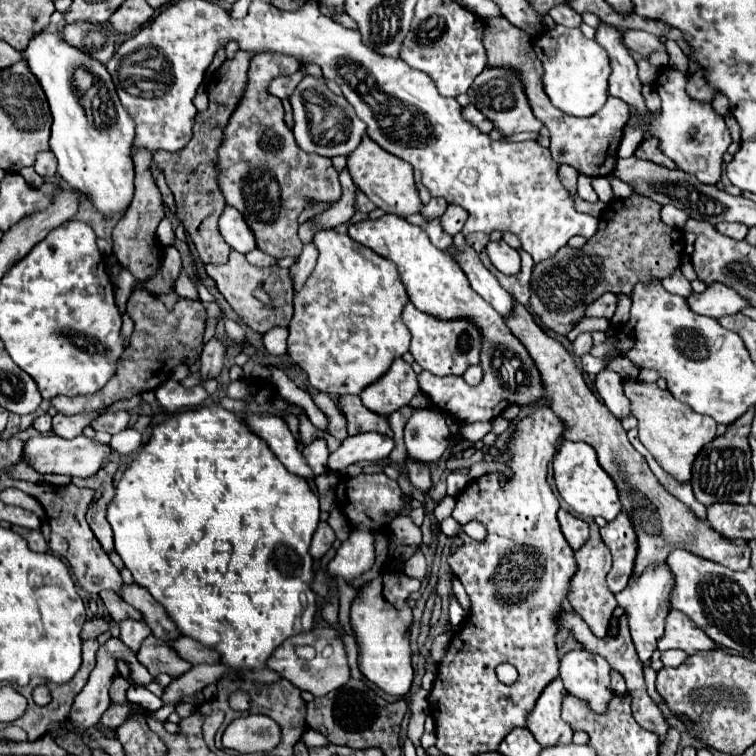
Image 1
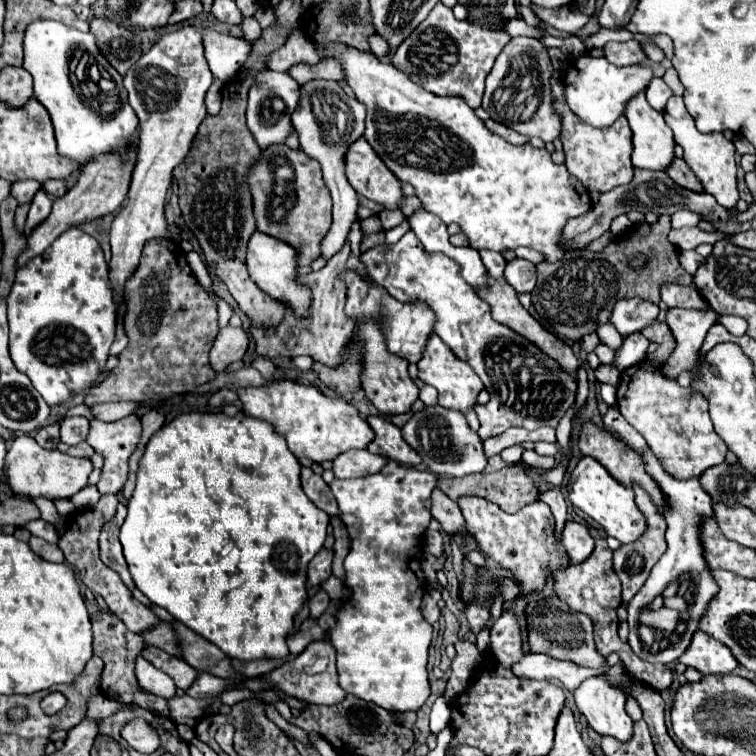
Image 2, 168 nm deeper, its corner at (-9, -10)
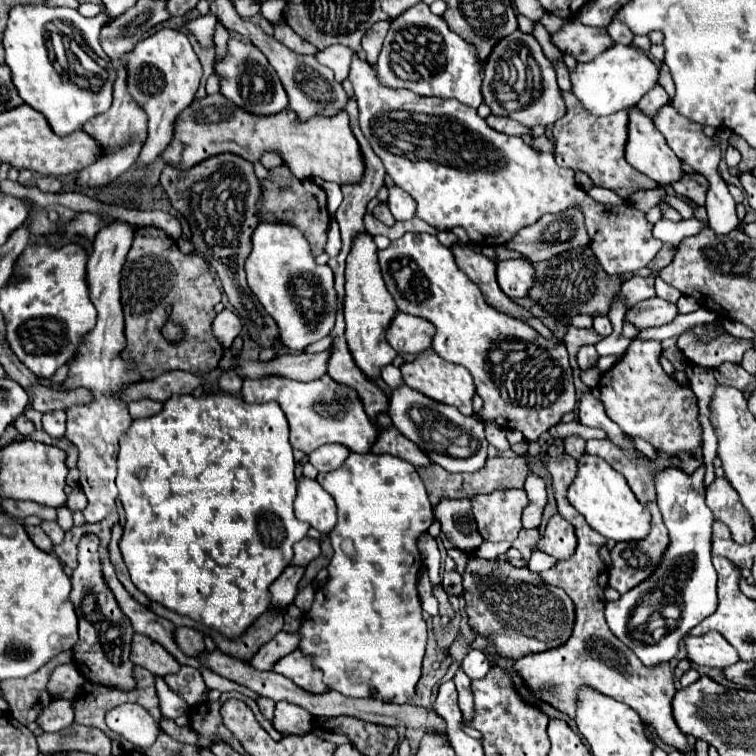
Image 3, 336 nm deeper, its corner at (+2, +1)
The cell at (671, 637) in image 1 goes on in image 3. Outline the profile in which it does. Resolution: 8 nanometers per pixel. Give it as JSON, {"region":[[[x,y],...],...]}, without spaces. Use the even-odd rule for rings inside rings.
{"region":[[[707,632],[703,636],[687,634],[683,642],[687,658],[697,666],[727,668],[739,660],[735,648],[719,632]]]}

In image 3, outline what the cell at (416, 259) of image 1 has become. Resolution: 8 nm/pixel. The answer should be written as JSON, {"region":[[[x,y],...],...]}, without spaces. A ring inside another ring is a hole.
{"region":[[[407,232],[407,234],[403,234],[403,238],[393,242],[389,248],[379,250],[379,264],[381,264],[381,274],[387,284],[387,290],[391,292],[397,308],[401,312],[421,316],[421,318],[427,318],[429,322],[433,322],[437,328],[435,336],[433,336],[433,350],[443,360],[461,364],[471,372],[475,386],[477,386],[477,394],[483,398],[483,408],[473,414],[473,416],[477,416],[477,420],[483,420],[483,422],[493,420],[505,430],[509,430],[509,428],[521,430],[525,440],[537,440],[539,434],[549,430],[549,426],[557,424],[563,414],[575,410],[577,396],[575,396],[573,372],[569,366],[565,346],[545,340],[529,324],[519,322],[519,320],[491,308],[483,300],[483,294],[477,288],[477,284],[473,284],[457,268],[451,250],[445,248],[437,240],[437,236]],[[413,274],[419,274],[423,278],[421,290],[411,290],[409,284],[411,284]]]}

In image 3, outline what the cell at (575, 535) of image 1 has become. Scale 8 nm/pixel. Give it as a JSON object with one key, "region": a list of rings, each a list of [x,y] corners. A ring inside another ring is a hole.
{"region":[[[555,514],[555,516],[549,518],[545,534],[537,542],[535,550],[547,552],[553,558],[563,560],[563,558],[569,558],[575,552],[575,546],[577,546],[575,528],[561,514]]]}

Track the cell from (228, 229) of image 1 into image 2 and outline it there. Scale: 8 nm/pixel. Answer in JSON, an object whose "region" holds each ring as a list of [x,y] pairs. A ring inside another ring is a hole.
{"region":[[[256,231],[252,239],[248,241],[248,269],[250,269],[250,279],[264,291],[268,293],[274,301],[288,305],[298,319],[308,319],[310,317],[310,305],[312,305],[312,287],[304,283],[296,283],[298,277],[298,251],[270,235],[264,235]]]}

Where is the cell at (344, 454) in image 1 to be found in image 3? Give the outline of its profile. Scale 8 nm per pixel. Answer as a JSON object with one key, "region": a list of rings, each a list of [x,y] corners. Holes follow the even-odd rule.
{"region":[[[325,444],[309,454],[309,462],[319,472],[329,472],[329,470],[335,470],[337,466],[341,466],[349,454],[351,454],[349,448],[345,448],[343,444]]]}

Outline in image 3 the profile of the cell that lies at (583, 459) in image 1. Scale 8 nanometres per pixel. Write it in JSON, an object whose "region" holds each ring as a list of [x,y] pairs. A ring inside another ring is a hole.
{"region":[[[583,454],[579,458],[577,476],[569,486],[567,498],[571,506],[585,516],[587,524],[605,538],[611,538],[615,542],[625,542],[625,540],[641,540],[649,534],[649,522],[651,522],[649,510],[637,502],[625,478],[599,456]]]}

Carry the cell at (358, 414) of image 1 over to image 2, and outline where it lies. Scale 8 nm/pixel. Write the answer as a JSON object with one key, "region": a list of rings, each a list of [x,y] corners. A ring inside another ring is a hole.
{"region":[[[370,417],[368,425],[374,429],[376,439],[370,443],[368,451],[382,455],[386,459],[406,463],[406,465],[420,465],[420,455],[402,439],[400,429],[392,425],[386,417]]]}

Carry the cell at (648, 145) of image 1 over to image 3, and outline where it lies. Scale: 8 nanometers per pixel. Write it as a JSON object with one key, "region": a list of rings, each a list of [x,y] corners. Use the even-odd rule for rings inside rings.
{"region":[[[685,172],[685,176],[681,176],[681,180],[677,180],[677,184],[673,184],[673,190],[681,196],[687,196],[695,204],[703,206],[705,192],[707,192],[707,180],[701,174],[687,174]]]}

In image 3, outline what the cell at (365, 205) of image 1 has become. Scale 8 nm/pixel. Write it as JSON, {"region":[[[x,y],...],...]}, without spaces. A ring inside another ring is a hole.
{"region":[[[379,204],[375,210],[373,210],[373,216],[375,218],[379,218],[383,224],[387,224],[387,226],[393,226],[395,224],[395,220],[393,220],[393,214],[389,212],[389,208],[387,208],[387,204]]]}

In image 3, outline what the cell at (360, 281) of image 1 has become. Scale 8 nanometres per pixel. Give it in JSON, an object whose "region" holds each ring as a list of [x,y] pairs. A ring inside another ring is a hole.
{"region":[[[397,312],[387,328],[387,342],[397,354],[419,354],[431,346],[435,328],[425,318]]]}

